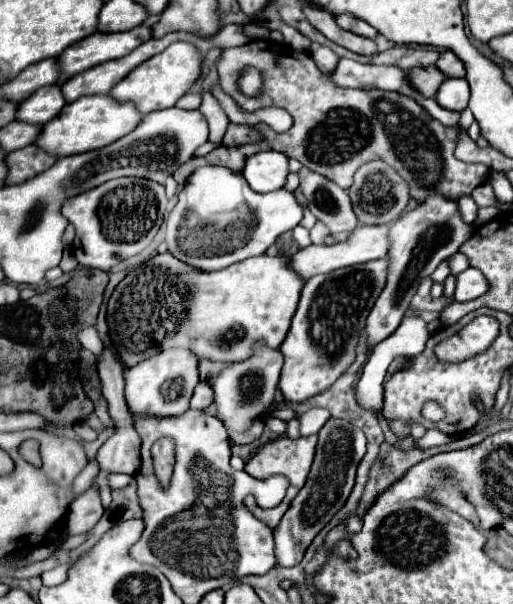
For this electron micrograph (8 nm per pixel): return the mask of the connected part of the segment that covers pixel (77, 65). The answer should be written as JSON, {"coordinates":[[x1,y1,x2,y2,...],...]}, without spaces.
{"coordinates":[[136,26,128,32,118,32,118,34,116,32,92,34,84,40,72,44,70,48,66,48,66,52,62,52,62,56,60,56,60,68,62,68,60,80,62,82,58,82,58,84,64,84,70,76,84,72,92,66,122,58,150,38,152,38,152,26]]}

